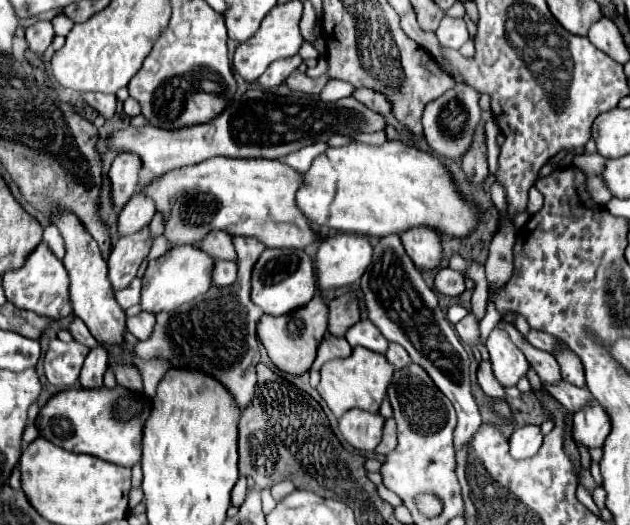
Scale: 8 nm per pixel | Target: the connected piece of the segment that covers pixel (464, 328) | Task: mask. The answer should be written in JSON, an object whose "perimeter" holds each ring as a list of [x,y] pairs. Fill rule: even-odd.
{"perimeter":[[[472,312],[456,324],[456,332],[458,332],[458,336],[464,344],[478,348],[478,352],[482,354],[482,360],[488,360],[488,350],[486,350],[482,338],[480,338],[480,326],[478,326],[478,320]]]}

